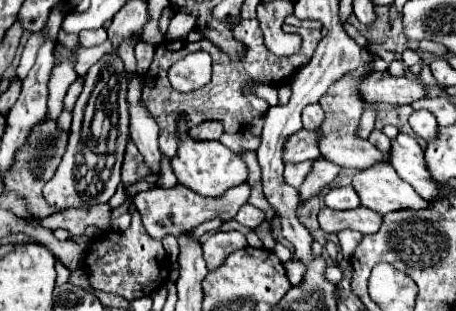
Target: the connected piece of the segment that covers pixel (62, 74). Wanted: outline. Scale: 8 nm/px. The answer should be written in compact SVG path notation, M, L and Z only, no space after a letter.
M60 63L52 69L52 77L50 77L50 83L48 83L48 91L50 91L50 97L48 97L48 117L52 121L58 119L58 115L62 113L62 99L70 87L72 81L76 81L76 71L72 67L72 63Z

